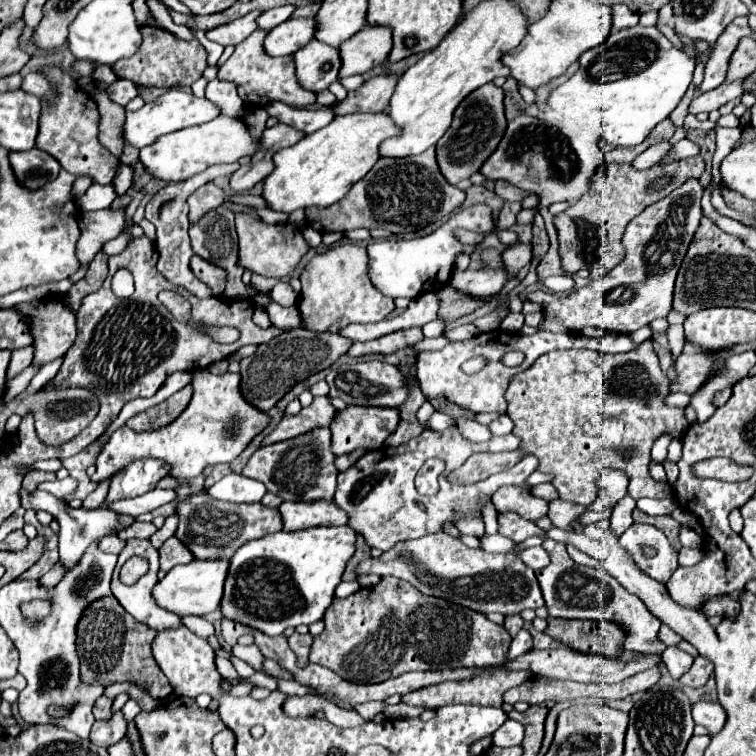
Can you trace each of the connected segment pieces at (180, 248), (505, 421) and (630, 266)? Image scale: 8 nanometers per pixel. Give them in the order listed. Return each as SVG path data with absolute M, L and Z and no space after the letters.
M228 163L228 165L214 165L210 167L210 171L204 171L200 175L194 175L186 181L180 181L180 183L170 183L168 187L160 189L152 201L146 205L146 219L152 221L156 225L156 247L158 247L158 253L160 253L160 259L158 259L158 271L168 279L172 281L176 287L182 287L186 291L190 291L192 295L200 297L200 299L206 299L206 297L212 297L212 291L194 277L194 273L190 271L188 263L190 263L190 257L194 255L192 253L192 247L190 247L190 239L188 239L188 203L186 199L202 185L206 185L208 181L216 179L216 177L222 177L222 175L232 175L236 169L240 167L240 163Z
M504 415L504 417L496 419L496 421L492 421L492 423L490 423L490 431L492 431L492 435L508 435L508 433L512 431L512 421L510 421L510 417Z
M686 179L670 195L636 215L622 237L622 245L626 249L624 261L604 277L566 297L556 297L544 291L530 293L528 301L542 305L544 317L538 329L552 333L578 333L584 327L598 327L614 333L632 333L658 317L666 317L672 307L676 273L700 225L702 193L704 187L698 179Z

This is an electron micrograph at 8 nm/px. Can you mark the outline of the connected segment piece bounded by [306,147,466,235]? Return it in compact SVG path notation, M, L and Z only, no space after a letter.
M434 147L428 151L404 157L404 159L392 159L392 157L380 157L378 163L346 193L344 199L340 199L336 205L330 205L326 209L306 209L306 221L310 227L314 227L320 233L328 231L352 231L358 227L366 229L388 229L394 235L406 235L418 229L424 229L426 225L452 215L464 201L464 191L450 185L438 165Z

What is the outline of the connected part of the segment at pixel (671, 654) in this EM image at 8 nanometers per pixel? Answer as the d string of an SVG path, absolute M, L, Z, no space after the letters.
M668 647L664 653L662 653L662 661L666 663L672 679L680 679L690 667L692 667L692 657L684 651L680 651L678 647Z

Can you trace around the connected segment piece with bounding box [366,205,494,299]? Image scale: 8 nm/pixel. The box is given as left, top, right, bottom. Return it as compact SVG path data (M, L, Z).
M472 205L466 207L464 211L456 213L450 221L446 221L442 227L438 227L434 233L426 235L426 237L404 239L392 236L390 238L381 239L368 245L368 257L370 257L370 279L376 285L376 289L388 297L408 297L414 299L422 293L428 291L436 291L440 287L444 287L450 281L452 275L452 265L454 265L454 257L464 251L464 253L472 253L476 247L464 247L456 237L454 231L456 229L470 229L476 233L490 233L494 229L492 223L492 215L490 215L490 207L486 205Z

